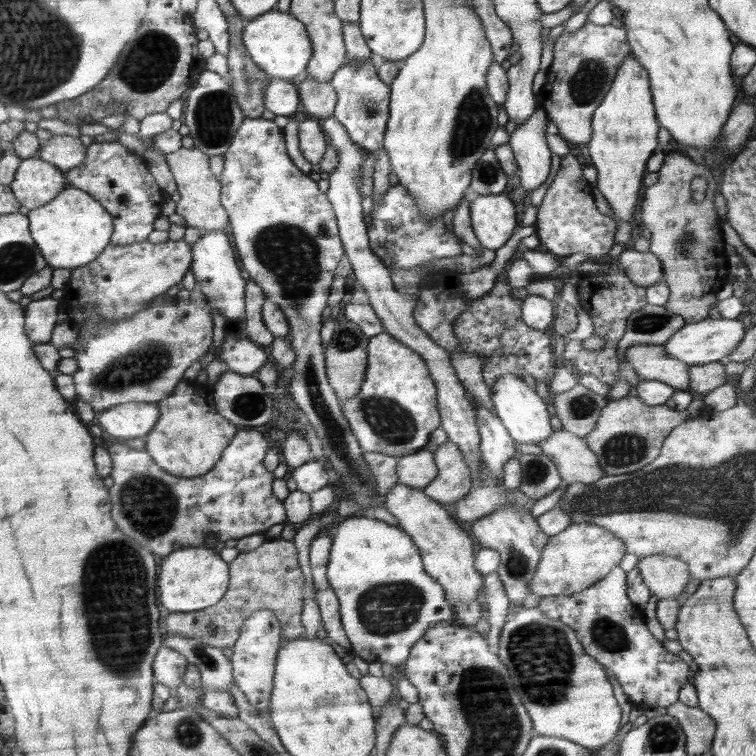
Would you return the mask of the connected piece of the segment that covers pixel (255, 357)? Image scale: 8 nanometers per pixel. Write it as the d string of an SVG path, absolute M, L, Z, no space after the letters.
M226 340L219 360L226 363L230 371L254 375L269 359L267 349L253 341Z

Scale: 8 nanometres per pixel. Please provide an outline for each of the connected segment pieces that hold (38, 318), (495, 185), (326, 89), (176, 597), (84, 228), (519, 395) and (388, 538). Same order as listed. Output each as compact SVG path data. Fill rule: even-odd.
M51 295L33 301L26 307L27 330L36 345L52 343L54 330L58 326L60 304Z
M485 150L472 169L470 192L487 196L501 194L506 188L507 176L500 166L494 150Z
M307 78L298 89L300 107L310 116L322 120L332 117L337 104L337 95L329 83L316 83Z
M189 547L178 550L171 556L165 557L160 576L160 592L162 604L170 612L193 613L217 605L228 588L228 564L220 560L212 547Z
M68 186L50 205L31 210L31 229L48 263L57 271L91 265L113 242L114 215L100 200L78 187Z
M504 374L498 378L496 384L490 388L490 397L498 418L505 424L515 443L538 445L554 433L554 429L550 426L550 414L546 402L520 376Z
M373 515L349 516L340 519L333 530L333 545L329 555L330 586L342 598L342 626L350 634L352 653L364 662L388 662L397 665L408 659L414 643L436 622L448 620L452 608L444 600L444 588L424 572L423 558L400 527L390 525Z

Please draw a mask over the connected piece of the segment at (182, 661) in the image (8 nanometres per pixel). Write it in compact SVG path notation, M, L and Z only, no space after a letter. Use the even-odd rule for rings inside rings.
M162 647L155 662L157 683L164 683L176 690L184 682L188 664L182 652L178 652L174 647Z

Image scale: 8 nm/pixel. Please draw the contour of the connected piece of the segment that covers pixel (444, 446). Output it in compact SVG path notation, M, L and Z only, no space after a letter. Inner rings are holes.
M446 441L433 450L440 473L423 488L425 493L442 504L458 502L468 496L474 486L473 479L458 444Z

